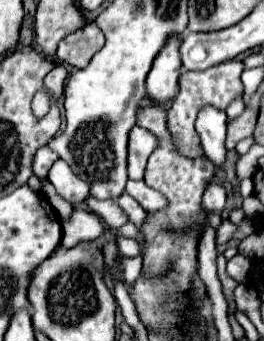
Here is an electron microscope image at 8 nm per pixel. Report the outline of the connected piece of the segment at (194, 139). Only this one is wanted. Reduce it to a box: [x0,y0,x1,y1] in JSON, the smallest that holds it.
[168,62,244,158]

